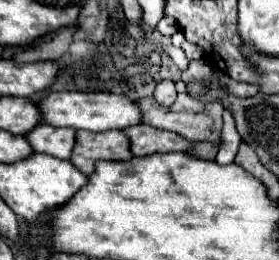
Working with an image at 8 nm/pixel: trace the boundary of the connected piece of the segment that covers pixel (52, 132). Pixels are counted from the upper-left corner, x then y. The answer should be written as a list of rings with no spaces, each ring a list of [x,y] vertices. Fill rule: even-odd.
[[[42,123],[34,131],[30,131],[26,139],[32,143],[36,153],[46,153],[56,159],[70,159],[76,143],[76,129],[52,127]]]

